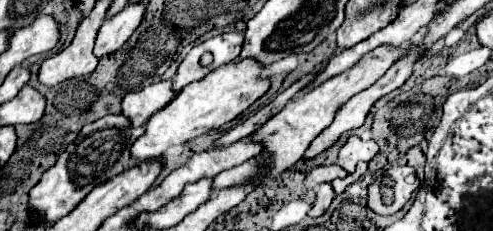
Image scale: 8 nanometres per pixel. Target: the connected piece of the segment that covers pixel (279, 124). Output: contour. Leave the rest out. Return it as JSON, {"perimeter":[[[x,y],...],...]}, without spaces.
{"perimeter":[[[409,42],[401,44],[401,46],[383,44],[383,46],[375,48],[373,52],[365,54],[365,58],[361,58],[353,68],[345,70],[343,74],[337,74],[335,78],[325,80],[323,84],[311,88],[309,92],[297,94],[297,98],[293,98],[293,102],[289,102],[279,114],[275,114],[269,122],[265,122],[265,126],[261,126],[253,134],[255,142],[263,142],[265,144],[263,152],[257,158],[253,158],[251,162],[245,162],[241,166],[235,166],[235,168],[229,168],[229,170],[217,174],[213,190],[229,188],[229,186],[247,182],[261,168],[261,160],[267,158],[267,156],[271,158],[269,166],[265,168],[267,170],[267,178],[269,176],[279,176],[281,172],[285,172],[287,168],[291,168],[303,156],[303,152],[309,148],[309,144],[321,134],[321,130],[327,128],[333,122],[333,114],[337,112],[337,106],[341,106],[341,102],[345,102],[345,98],[351,98],[353,94],[365,90],[369,84],[373,84],[375,80],[379,80],[391,68],[391,64],[397,62],[409,48],[411,48]]]}

